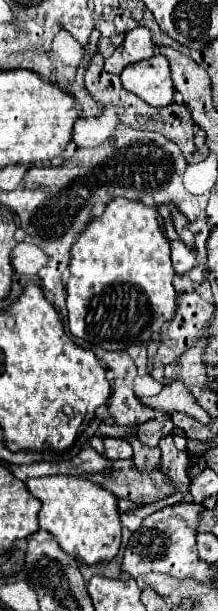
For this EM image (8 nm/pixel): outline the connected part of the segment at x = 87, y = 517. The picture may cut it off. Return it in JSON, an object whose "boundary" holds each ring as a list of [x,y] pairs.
{"boundary":[[[43,476],[29,478],[25,484],[43,504],[39,526],[53,534],[67,554],[81,558],[85,564],[97,564],[117,556],[121,546],[121,520],[117,498],[109,490],[83,476]]]}

